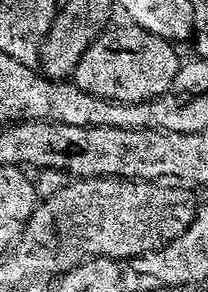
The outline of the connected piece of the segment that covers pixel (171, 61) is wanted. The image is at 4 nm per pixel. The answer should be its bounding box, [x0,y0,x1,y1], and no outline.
[74,25,182,103]

